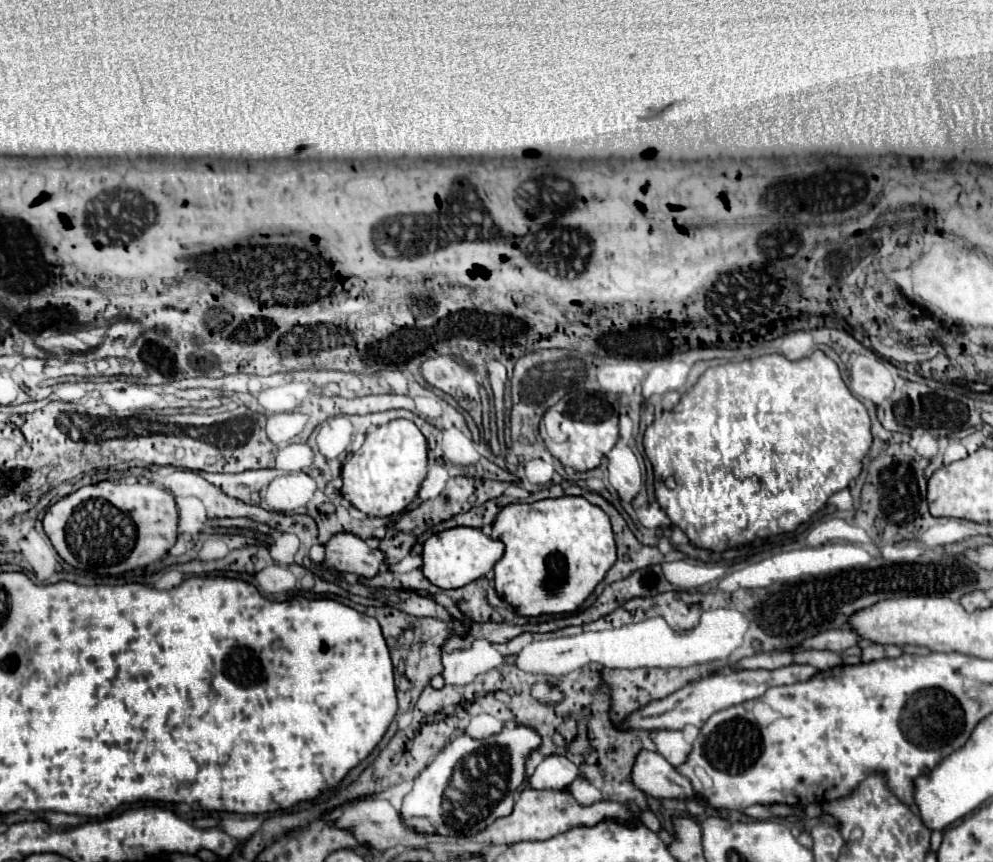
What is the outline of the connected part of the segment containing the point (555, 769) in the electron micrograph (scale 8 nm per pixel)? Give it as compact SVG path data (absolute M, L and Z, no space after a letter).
M551 755L545 757L543 763L535 769L529 779L533 789L559 789L559 785L571 785L575 779L581 779L581 771L567 757Z

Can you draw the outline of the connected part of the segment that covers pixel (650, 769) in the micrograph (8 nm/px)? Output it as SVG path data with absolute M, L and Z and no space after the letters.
M643 749L637 755L633 765L633 783L655 799L679 799L679 801L697 801L705 803L705 799L693 789L691 781L683 777L667 759L659 753Z

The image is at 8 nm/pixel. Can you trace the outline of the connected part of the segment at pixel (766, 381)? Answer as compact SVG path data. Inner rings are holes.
M813 351L809 357L803 357L799 361L789 361L783 355L763 355L763 357L747 359L741 363L725 363L725 365L709 367L699 377L695 387L683 395L681 403L673 411L665 411L661 419L655 419L647 427L643 445L645 445L645 453L653 465L653 471L655 471L655 497L657 497L661 509L671 519L671 523L675 527L679 527L695 547L721 553L721 551L751 543L753 539L759 539L759 537L771 537L771 535L795 531L815 511L819 511L833 493L845 489L853 479L859 477L861 461L867 455L871 441L873 441L871 439L871 423L869 423L865 405L849 393L847 385L841 379L837 363L831 361L823 351ZM667 477L673 477L677 481L675 489L665 487Z

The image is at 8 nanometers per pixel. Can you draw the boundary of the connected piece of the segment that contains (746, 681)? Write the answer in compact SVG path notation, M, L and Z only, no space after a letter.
M787 665L775 671L767 671L767 669L741 669L741 671L725 671L725 673L715 673L707 679L699 679L695 683L689 683L685 687L681 687L679 691L671 693L665 699L659 701L651 701L649 705L645 705L645 709L639 709L637 713L629 715L627 721L621 725L623 729L633 729L633 731L651 731L651 729L683 729L685 725L695 725L701 727L713 713L727 709L731 705L761 697L769 687L775 685L791 685L797 681L807 681L809 677L813 677L817 673L817 669L813 665Z

